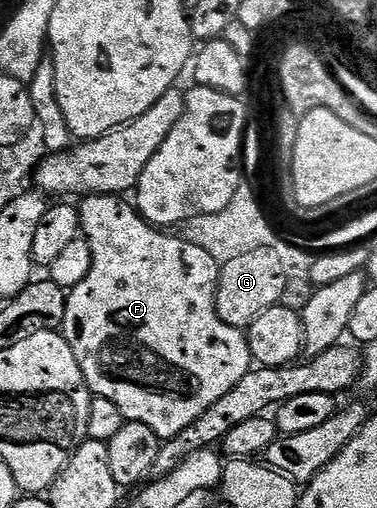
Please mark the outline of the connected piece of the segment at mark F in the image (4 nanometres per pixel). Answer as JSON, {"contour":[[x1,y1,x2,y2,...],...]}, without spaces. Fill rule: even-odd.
{"contour":[[89,194,80,201,81,230,84,239,88,240,91,246,91,274,87,274,87,278,83,278,79,286,68,289,65,297,65,321,61,324,60,331,75,354,75,362,79,362,79,370,83,370,85,385,90,393,93,396,102,396,115,402,115,406,123,410,126,421,134,420,143,426,151,426,151,430,155,430,155,434,161,437,162,441,166,441,175,434,179,434,179,430,191,426,191,422,195,422,195,418,199,418,199,414,203,414,207,406,215,406,215,402,219,402,219,398,223,398,227,390,232,390,240,382,243,374,251,371,255,361,249,349,248,335,240,328,227,326,217,313,215,294,217,293,217,279,221,273,217,260,211,258,207,250,187,242,180,235,169,236,173,234,150,224,130,201,128,204,125,200,128,199,120,195]]}

